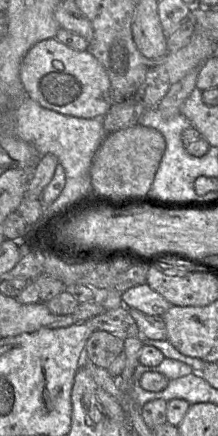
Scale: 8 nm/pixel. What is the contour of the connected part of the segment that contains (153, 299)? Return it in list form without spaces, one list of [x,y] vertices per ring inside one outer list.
[[[146,283],[127,289],[121,294],[121,299],[127,308],[135,308],[152,316],[163,316],[172,306]]]

